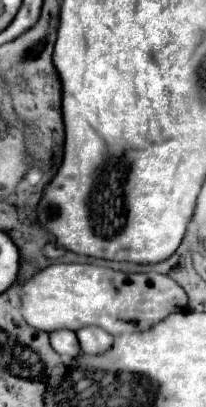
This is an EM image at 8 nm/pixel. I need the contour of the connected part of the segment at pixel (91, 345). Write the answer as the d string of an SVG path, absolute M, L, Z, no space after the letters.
M95 326L81 328L77 332L77 338L79 338L85 354L105 354L105 350L111 350L111 346L113 346L113 336Z

